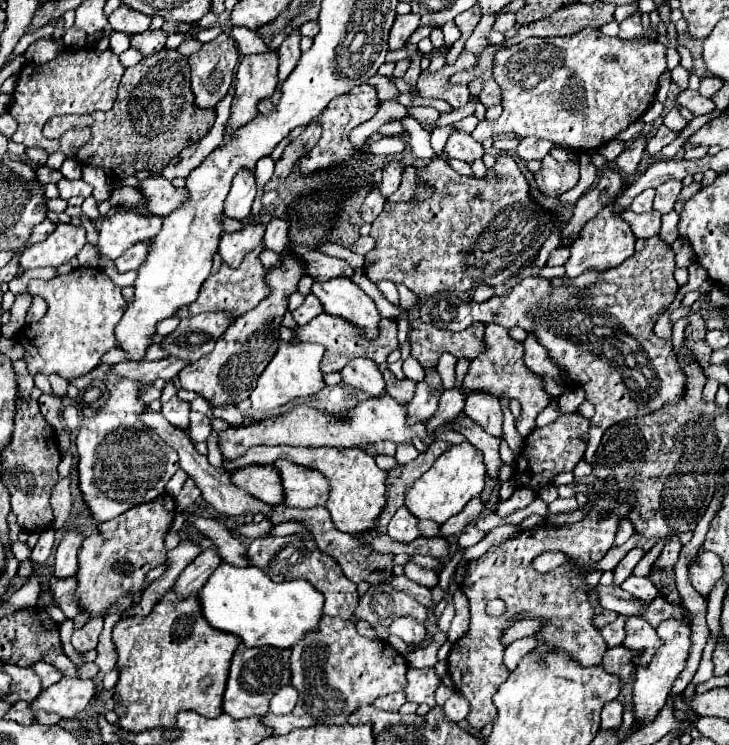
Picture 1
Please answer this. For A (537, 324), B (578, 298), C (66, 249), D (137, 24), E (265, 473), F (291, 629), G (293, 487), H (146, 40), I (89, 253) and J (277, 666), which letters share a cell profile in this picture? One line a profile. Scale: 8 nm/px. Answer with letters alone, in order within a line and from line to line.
A B
C
D
E
F
G
H
I
J

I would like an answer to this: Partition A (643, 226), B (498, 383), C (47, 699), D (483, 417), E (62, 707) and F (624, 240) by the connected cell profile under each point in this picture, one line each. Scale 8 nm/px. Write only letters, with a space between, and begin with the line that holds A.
A
B
C E
D
F

